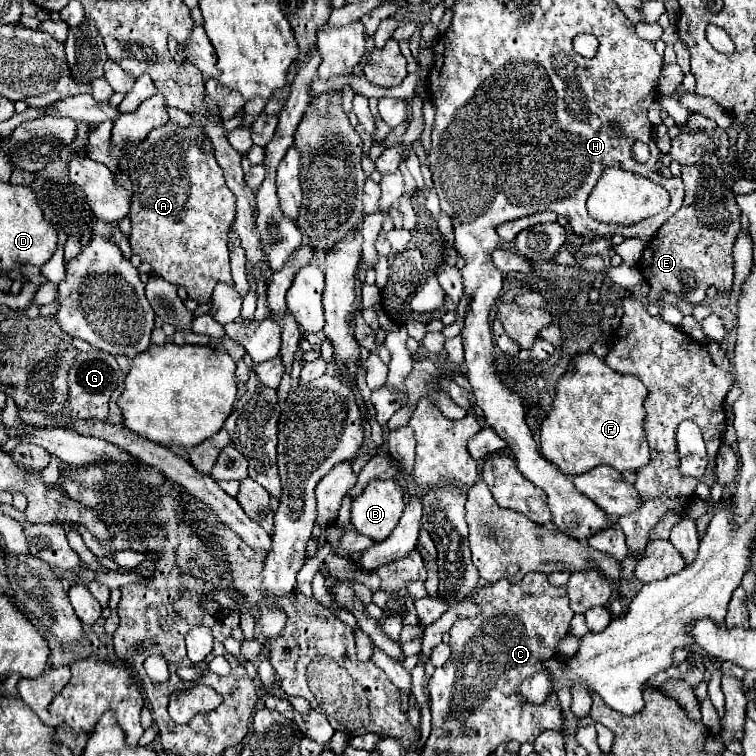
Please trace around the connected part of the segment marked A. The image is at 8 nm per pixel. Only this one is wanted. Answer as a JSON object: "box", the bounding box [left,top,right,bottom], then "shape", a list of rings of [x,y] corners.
{"box":[127,120,235,302],"shape":[[[169,120],[165,126],[151,130],[129,154],[127,170],[133,184],[131,202],[131,250],[141,256],[141,262],[151,264],[153,272],[167,278],[175,286],[183,286],[189,298],[207,302],[217,282],[231,284],[227,232],[235,218],[235,196],[227,188],[223,170],[211,152],[203,152],[205,136],[197,126],[177,126]]]}

